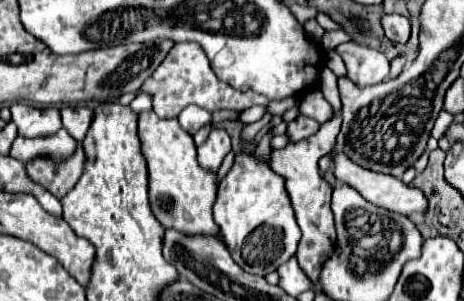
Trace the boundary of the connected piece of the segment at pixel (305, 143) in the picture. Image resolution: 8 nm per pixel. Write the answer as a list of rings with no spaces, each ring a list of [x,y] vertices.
[[[335,115],[331,121],[323,123],[319,131],[307,139],[301,139],[297,143],[289,143],[285,149],[277,149],[271,155],[271,169],[285,179],[285,189],[291,199],[291,207],[295,211],[297,225],[301,227],[301,243],[297,249],[297,261],[301,271],[311,279],[313,285],[317,285],[323,263],[329,259],[329,253],[333,253],[333,213],[331,213],[331,185],[321,177],[317,161],[331,153],[337,143],[337,133],[341,129],[341,117]]]

